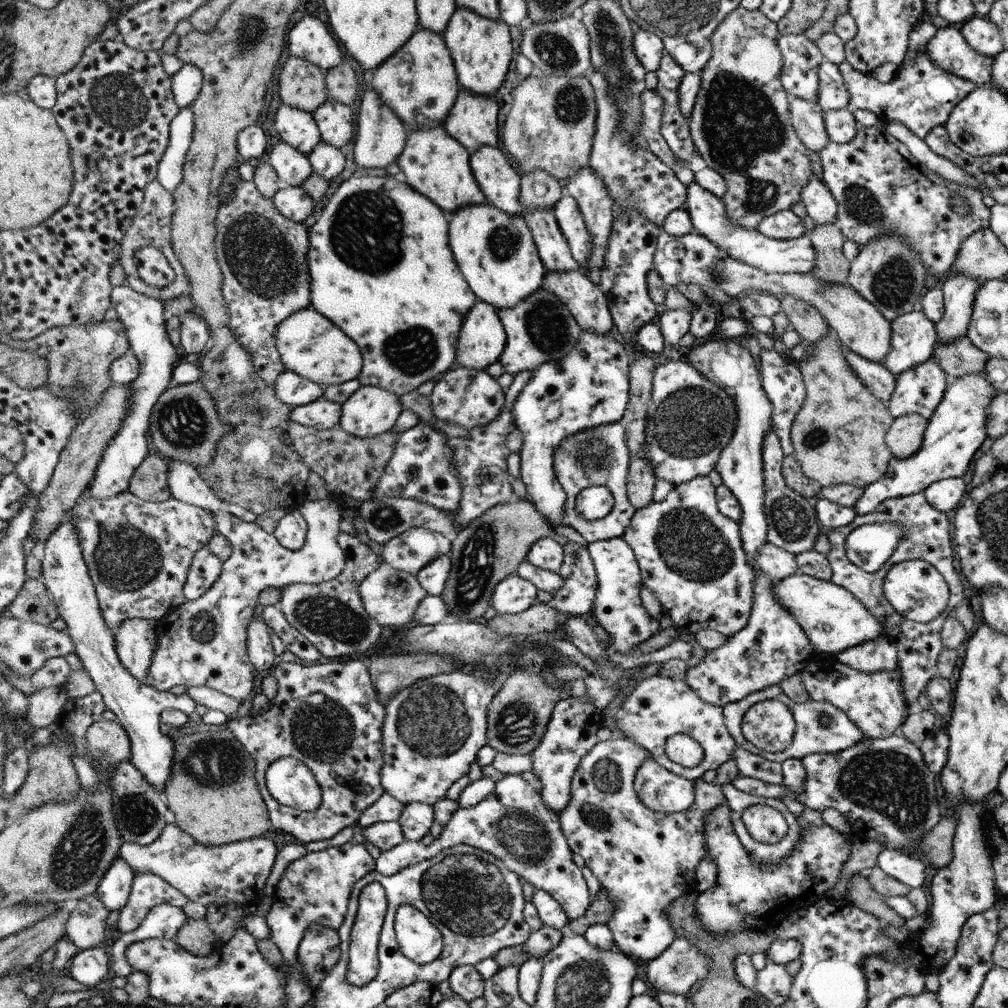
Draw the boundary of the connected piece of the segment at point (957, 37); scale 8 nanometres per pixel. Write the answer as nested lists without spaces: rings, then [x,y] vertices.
[[[954,25],[938,29],[927,43],[927,50],[928,58],[935,66],[952,72],[956,77],[977,86],[992,82],[994,57],[976,52]]]

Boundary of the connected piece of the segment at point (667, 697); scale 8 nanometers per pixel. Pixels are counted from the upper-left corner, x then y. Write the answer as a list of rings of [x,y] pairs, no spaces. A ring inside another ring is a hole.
[[[659,674],[646,678],[638,683],[632,694],[615,712],[618,722],[616,726],[624,736],[648,750],[651,758],[658,761],[663,768],[687,780],[696,781],[708,770],[717,770],[720,765],[731,760],[736,752],[735,738],[728,732],[723,708],[712,706],[704,698],[698,698],[686,680],[675,680]],[[674,734],[688,734],[702,746],[704,758],[698,766],[682,767],[666,756],[664,744]]]

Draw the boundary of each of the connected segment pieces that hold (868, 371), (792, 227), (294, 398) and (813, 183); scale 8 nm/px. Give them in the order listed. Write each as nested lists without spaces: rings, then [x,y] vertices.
[[[844,346],[842,354],[852,366],[852,370],[856,372],[856,376],[860,376],[860,380],[865,382],[865,385],[883,404],[887,404],[892,398],[892,392],[896,389],[897,377],[885,368],[882,364],[870,362],[863,359],[862,356],[854,354],[852,350]]]
[[[791,209],[764,218],[758,224],[758,230],[764,236],[777,240],[793,240],[807,234],[803,220],[796,216]]]
[[[287,370],[280,375],[275,384],[276,396],[292,408],[315,402],[325,394],[325,388],[322,385],[306,380],[292,370]]]
[[[812,176],[803,189],[801,202],[806,208],[808,218],[812,220],[811,227],[835,223],[838,216],[838,205],[822,180]]]

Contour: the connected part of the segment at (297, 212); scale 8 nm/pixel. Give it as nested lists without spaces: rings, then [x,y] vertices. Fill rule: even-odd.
[[[284,186],[278,190],[272,199],[276,210],[292,222],[303,223],[311,214],[314,208],[312,197],[304,192],[302,186]]]

